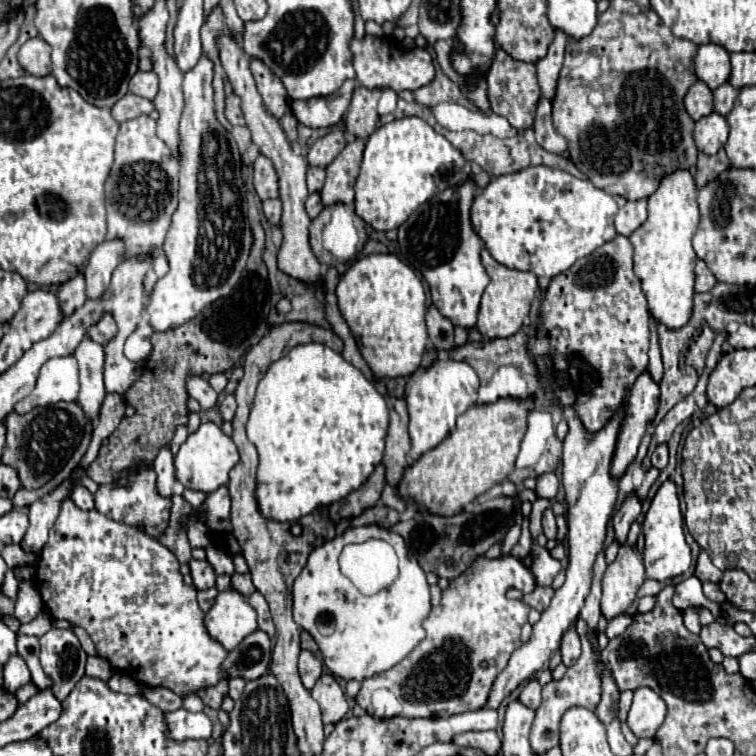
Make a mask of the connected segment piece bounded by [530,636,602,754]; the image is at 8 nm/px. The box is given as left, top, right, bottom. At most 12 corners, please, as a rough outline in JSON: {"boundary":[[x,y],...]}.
{"boundary":[[588,636],[562,680],[542,686],[532,750],[558,744],[558,722],[570,706],[594,710],[602,682]]}

